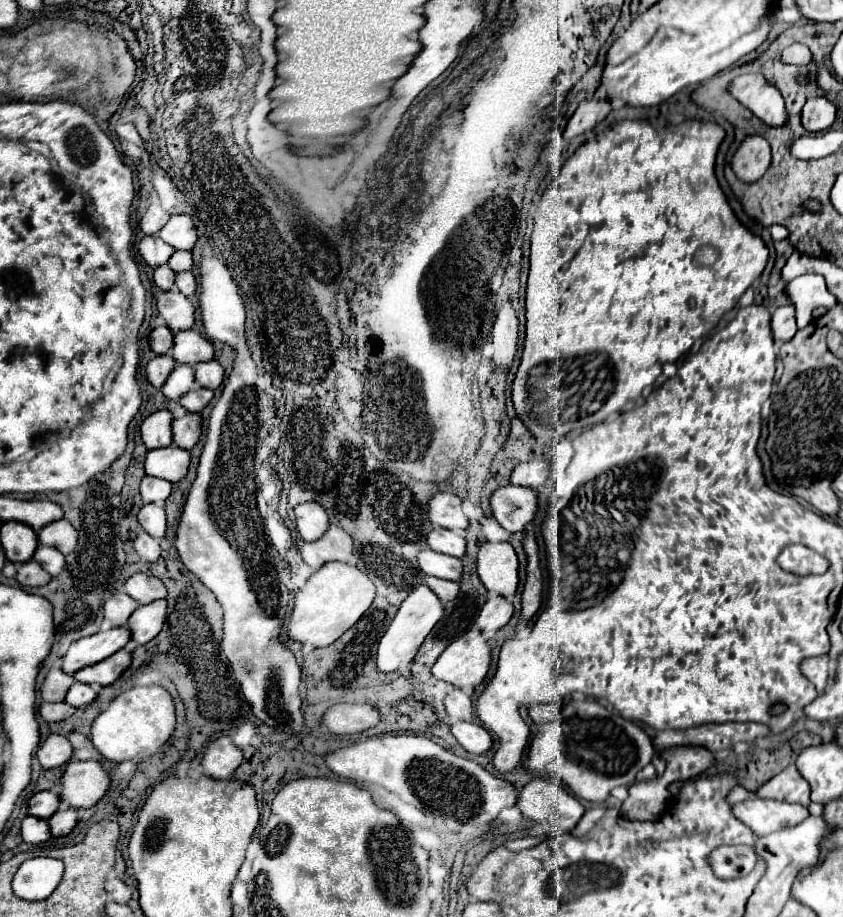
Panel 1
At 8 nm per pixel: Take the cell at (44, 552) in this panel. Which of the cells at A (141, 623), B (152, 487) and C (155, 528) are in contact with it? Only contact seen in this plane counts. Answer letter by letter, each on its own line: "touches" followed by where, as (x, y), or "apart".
A: apart
B: apart
C: apart

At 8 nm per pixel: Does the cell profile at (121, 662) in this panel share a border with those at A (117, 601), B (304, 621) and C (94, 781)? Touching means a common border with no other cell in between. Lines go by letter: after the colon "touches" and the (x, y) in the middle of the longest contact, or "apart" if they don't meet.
A: apart
B: apart
C: apart

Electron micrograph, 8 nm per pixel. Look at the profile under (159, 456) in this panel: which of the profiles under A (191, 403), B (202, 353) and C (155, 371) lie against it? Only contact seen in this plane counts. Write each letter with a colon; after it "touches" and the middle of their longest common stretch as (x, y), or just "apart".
A: apart
B: apart
C: apart

